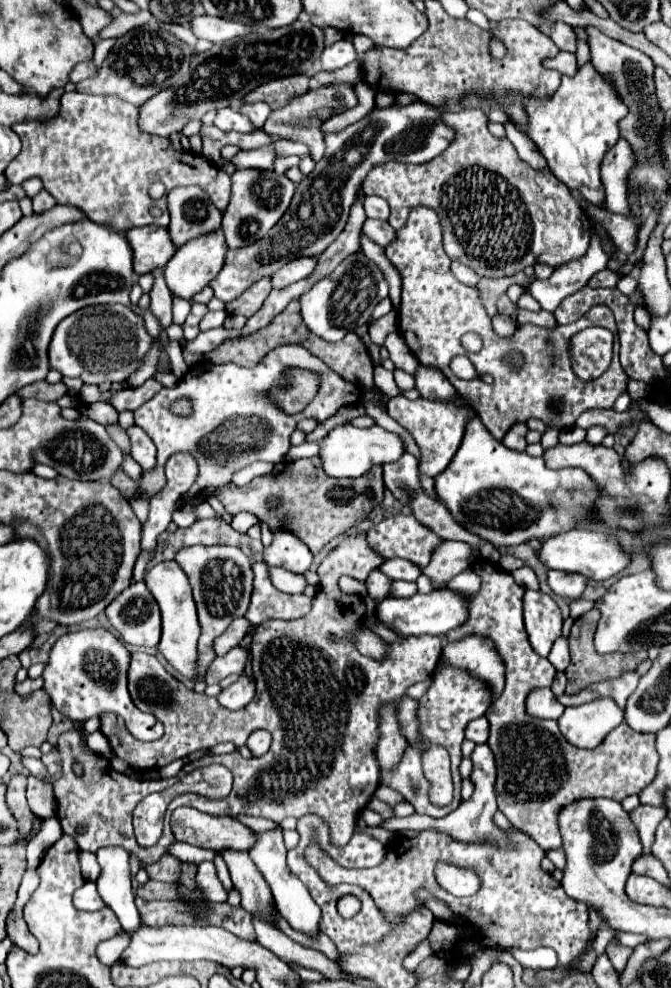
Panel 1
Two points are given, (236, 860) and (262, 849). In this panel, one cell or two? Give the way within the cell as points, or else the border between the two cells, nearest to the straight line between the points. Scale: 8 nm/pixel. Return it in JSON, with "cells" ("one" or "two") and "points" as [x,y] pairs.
{"cells":"two","points":[[248,851],[250,859],[256,864],[256,867],[269,885],[276,909]]}

